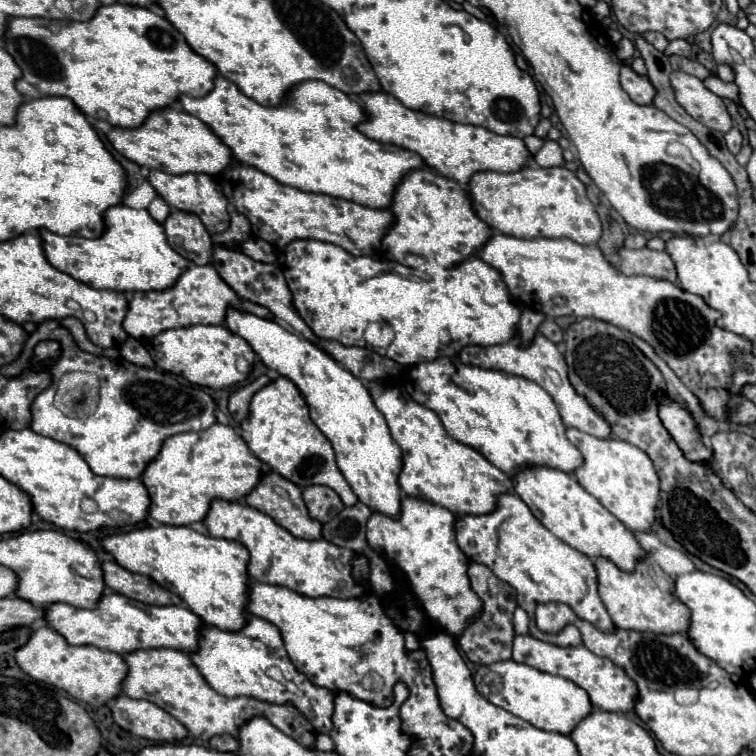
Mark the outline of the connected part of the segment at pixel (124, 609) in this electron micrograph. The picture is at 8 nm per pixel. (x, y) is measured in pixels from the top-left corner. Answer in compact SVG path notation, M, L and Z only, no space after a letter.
M110 591L100 597L94 609L78 609L66 603L52 603L44 609L44 621L70 645L94 645L118 655L154 647L194 651L198 645L198 629L202 625L202 619L186 607L144 605L140 601L130 601L128 597Z

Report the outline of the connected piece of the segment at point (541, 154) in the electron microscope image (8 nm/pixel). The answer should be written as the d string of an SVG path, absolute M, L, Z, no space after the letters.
M546 139L542 149L534 155L534 161L540 165L540 167L558 167L558 165L564 165L564 159L562 159L562 149L556 141L550 141Z

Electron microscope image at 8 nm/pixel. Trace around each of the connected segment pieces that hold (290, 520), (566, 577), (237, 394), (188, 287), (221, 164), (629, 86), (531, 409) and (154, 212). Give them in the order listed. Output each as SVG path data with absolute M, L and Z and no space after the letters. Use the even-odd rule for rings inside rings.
M274 471L264 473L260 477L260 483L244 497L244 501L250 507L254 507L254 509L258 509L258 511L262 511L266 515L270 515L280 527L284 527L286 531L290 531L294 537L308 539L308 541L314 541L314 539L322 537L322 525L318 521L314 521L314 519L308 517L308 511L306 511L306 505L302 501L300 489L292 481L284 479L282 475L278 475ZM316 533L318 533L318 537L316 537Z
M504 493L496 501L496 509L486 515L462 515L456 521L456 543L470 561L482 563L494 571L496 577L510 583L518 593L518 605L530 617L530 635L554 645L580 645L580 631L574 625L562 627L558 633L546 633L536 627L534 609L538 603L558 601L570 605L580 619L590 621L598 629L610 633L614 623L598 597L596 569L590 557L572 549L554 533L550 533L528 509L528 505L514 493Z
M262 375L262 377L258 377L256 381L240 387L238 391L234 391L234 393L230 395L228 411L230 411L230 415L232 415L232 419L234 419L236 423L240 423L240 419L244 419L244 417L248 415L248 405L250 405L252 395L254 395L260 387L264 387L268 381L270 381L270 379L268 379L266 375Z
M212 265L204 267L190 267L186 269L178 281L164 289L164 291L136 291L132 299L128 301L128 313L122 323L124 331L136 339L150 339L166 329L174 327L188 327L188 325L222 325L226 307L238 307L248 313L254 313L258 317L270 317L270 311L266 311L260 305L240 301L238 295L220 279L216 269Z
M164 107L152 111L138 129L114 127L106 133L106 139L126 159L142 167L160 169L172 175L182 175L182 173L218 175L232 163L230 149L200 119L176 107Z
M624 65L620 71L620 83L634 103L638 103L638 105L650 105L652 103L652 97L656 91L650 85L648 77L640 77L632 71L632 67Z
M438 357L432 363L418 363L408 369L412 383L412 399L432 411L442 419L448 435L468 447L474 447L482 453L492 465L508 473L510 477L524 465L546 465L566 473L574 473L582 465L580 451L566 439L566 427L560 419L556 403L552 397L534 381L496 371L482 369L476 365L466 365L458 357Z
M156 197L156 199L150 203L148 213L150 213L150 215L152 215L152 219L156 219L158 223L164 223L164 221L168 219L168 215L170 215L170 207L164 203L164 199Z

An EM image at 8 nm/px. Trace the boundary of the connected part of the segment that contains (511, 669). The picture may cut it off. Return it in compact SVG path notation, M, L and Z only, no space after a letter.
M498 661L492 665L482 665L476 675L474 675L476 689L492 703L498 705L512 715L532 723L538 729L544 731L554 731L568 735L590 711L590 699L584 689L574 685L572 681L550 675L544 671L538 671L534 667L528 667L526 663L516 663L516 661Z

